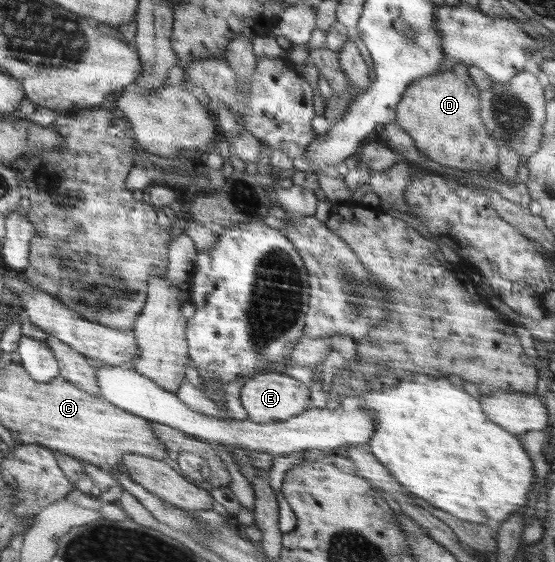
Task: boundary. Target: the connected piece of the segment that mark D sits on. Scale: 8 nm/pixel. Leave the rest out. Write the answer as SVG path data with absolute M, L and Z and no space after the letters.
M459 64L453 70L443 70L435 76L425 76L425 78L415 80L405 92L405 96L401 98L400 104L396 105L395 123L413 137L415 146L421 152L423 158L430 158L446 167L464 171L475 170L487 176L495 176L499 148L497 148L497 143L489 136L489 132L483 126L479 108L481 108L479 88L469 78L467 66Z

